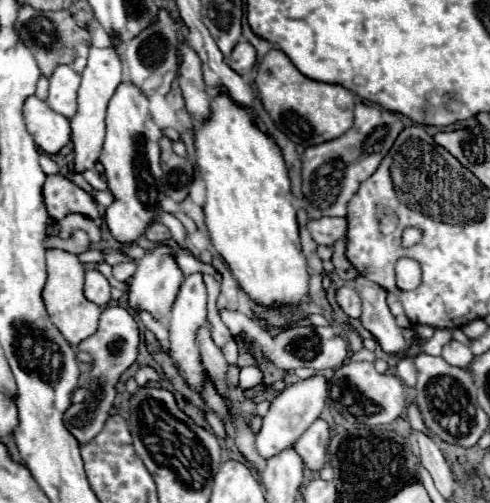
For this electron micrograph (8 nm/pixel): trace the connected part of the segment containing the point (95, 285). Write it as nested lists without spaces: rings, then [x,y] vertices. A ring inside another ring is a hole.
[[[88,270],[86,272],[86,284],[84,284],[84,296],[88,300],[92,300],[94,304],[98,304],[100,308],[106,308],[112,300],[110,296],[110,282],[108,278],[98,272],[98,270]]]

